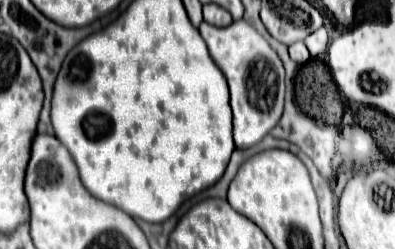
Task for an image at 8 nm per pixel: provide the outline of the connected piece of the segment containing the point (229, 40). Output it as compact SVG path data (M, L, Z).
M236 20L226 28L200 24L200 34L208 44L212 60L224 72L230 86L230 106L234 112L234 142L236 148L258 144L280 120L284 108L284 68L270 44L246 22Z

